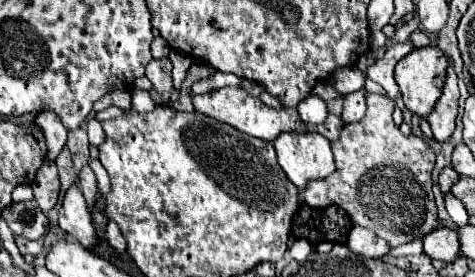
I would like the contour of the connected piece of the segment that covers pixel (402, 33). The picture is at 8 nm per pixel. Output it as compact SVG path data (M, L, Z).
M410 21L410 23L404 23L404 25L402 25L402 27L398 29L396 37L388 41L388 47L390 47L390 45L394 45L394 43L404 43L404 41L408 41L408 39L410 39L410 35L412 35L412 33L414 33L416 29L418 29L416 21Z

